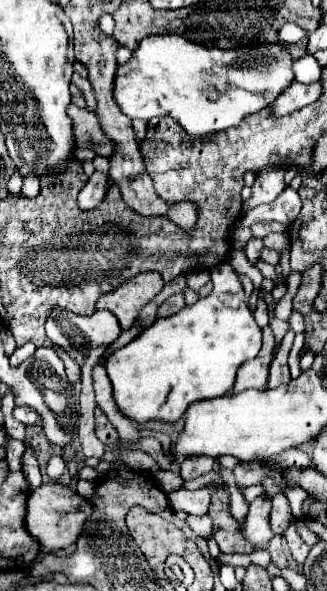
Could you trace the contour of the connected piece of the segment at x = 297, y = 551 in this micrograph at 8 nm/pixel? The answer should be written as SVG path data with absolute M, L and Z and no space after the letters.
M288 527L284 533L282 533L282 537L286 539L286 543L288 543L288 547L290 547L290 553L292 553L292 559L296 561L296 563L304 563L306 561L306 557L308 557L308 551L310 551L310 547L300 539L300 535L298 535L298 531L296 531L296 527Z

